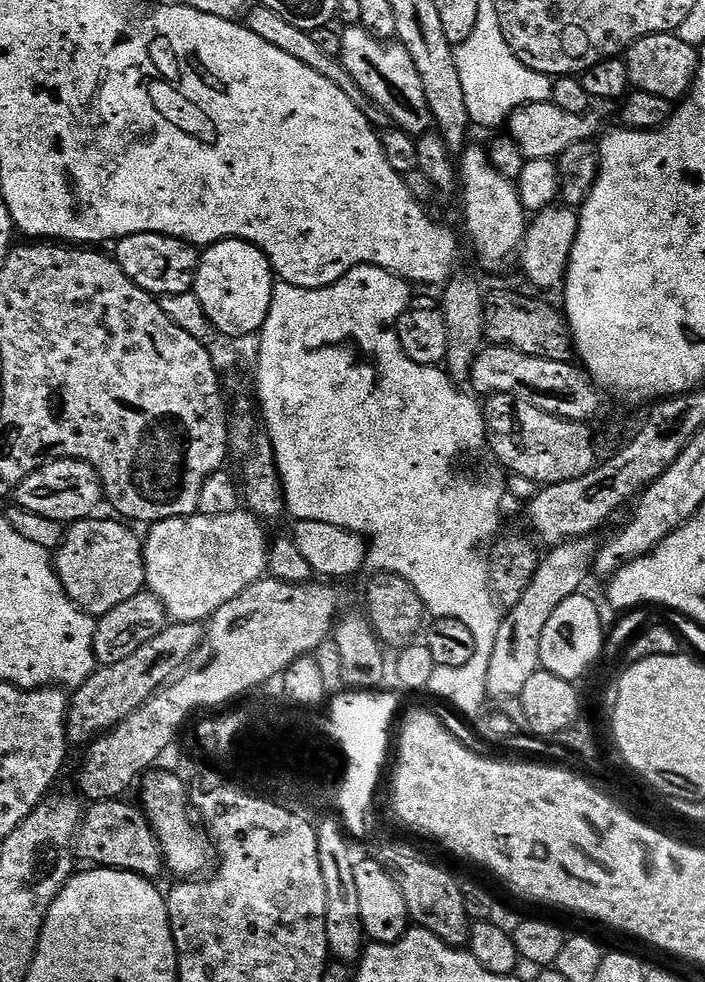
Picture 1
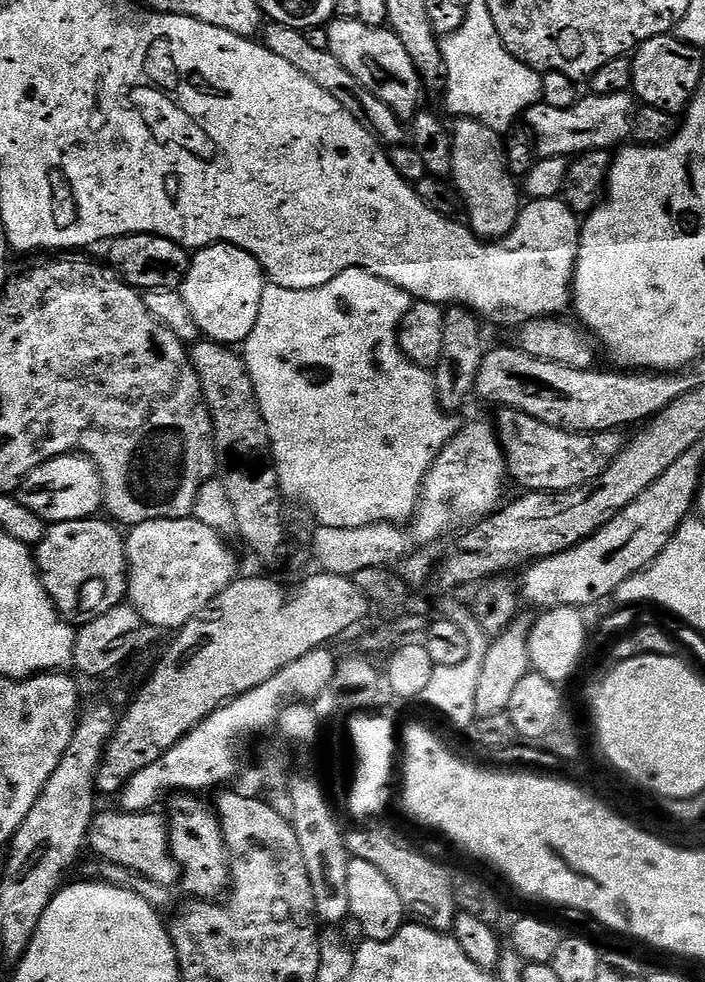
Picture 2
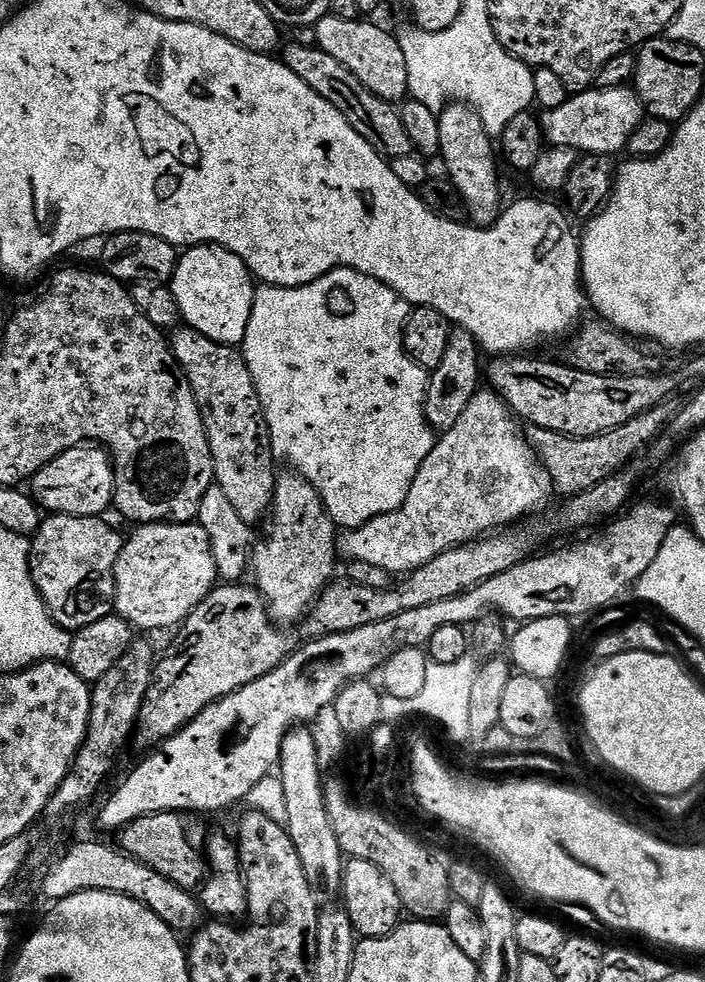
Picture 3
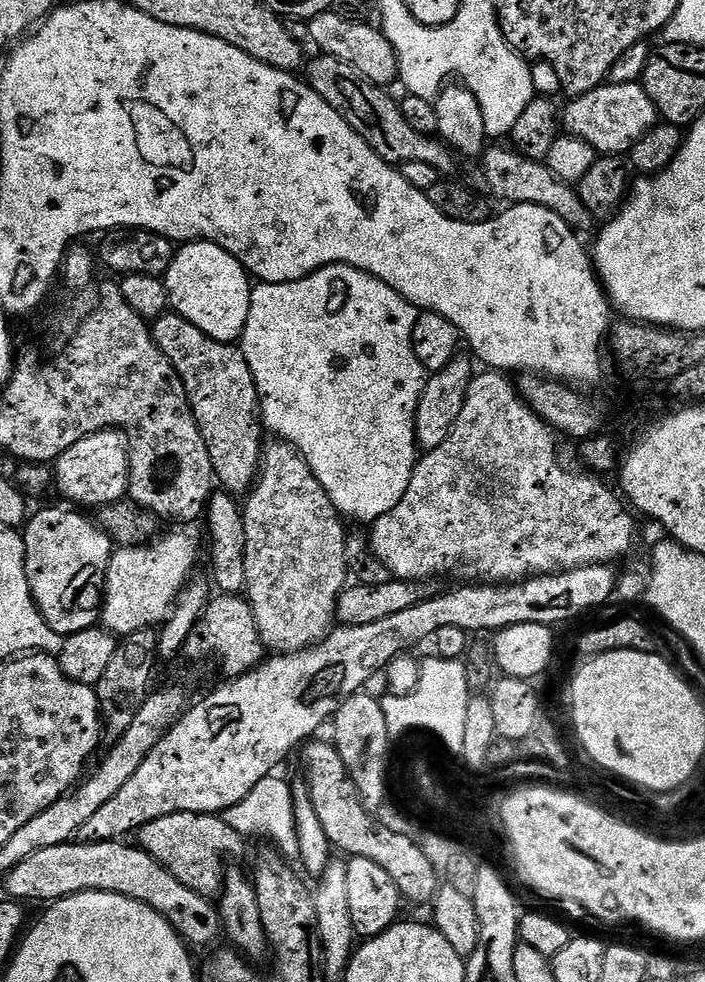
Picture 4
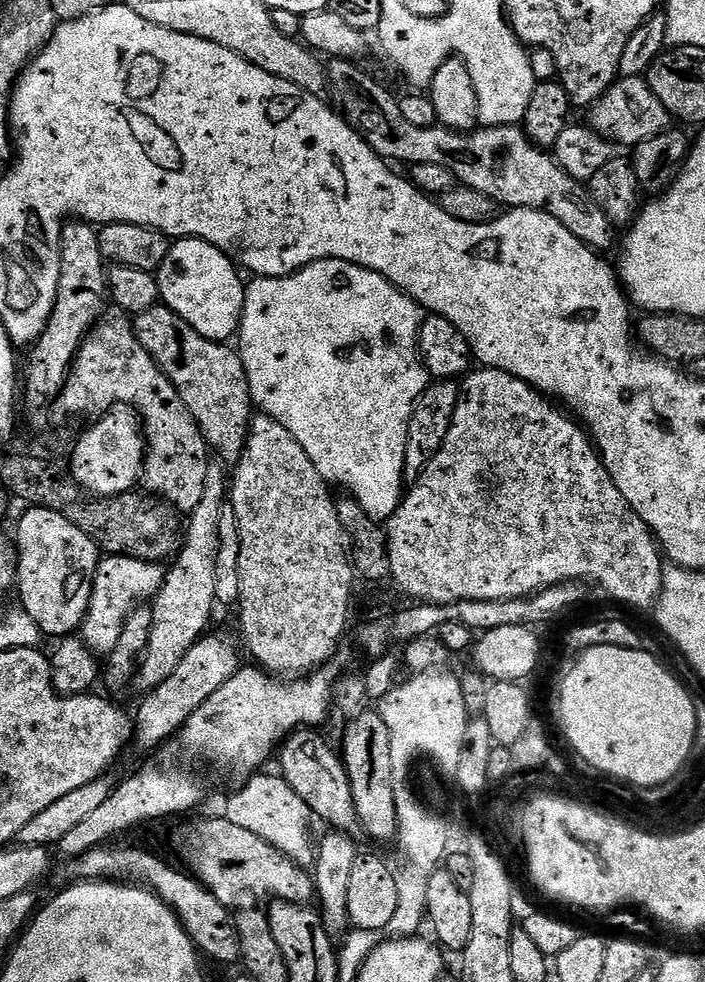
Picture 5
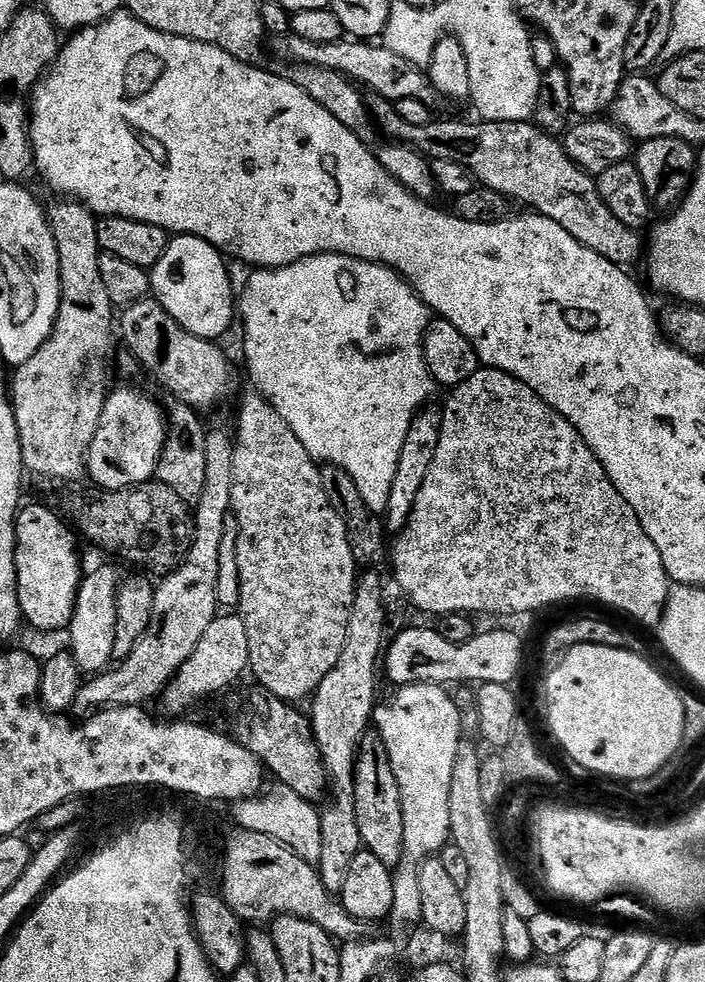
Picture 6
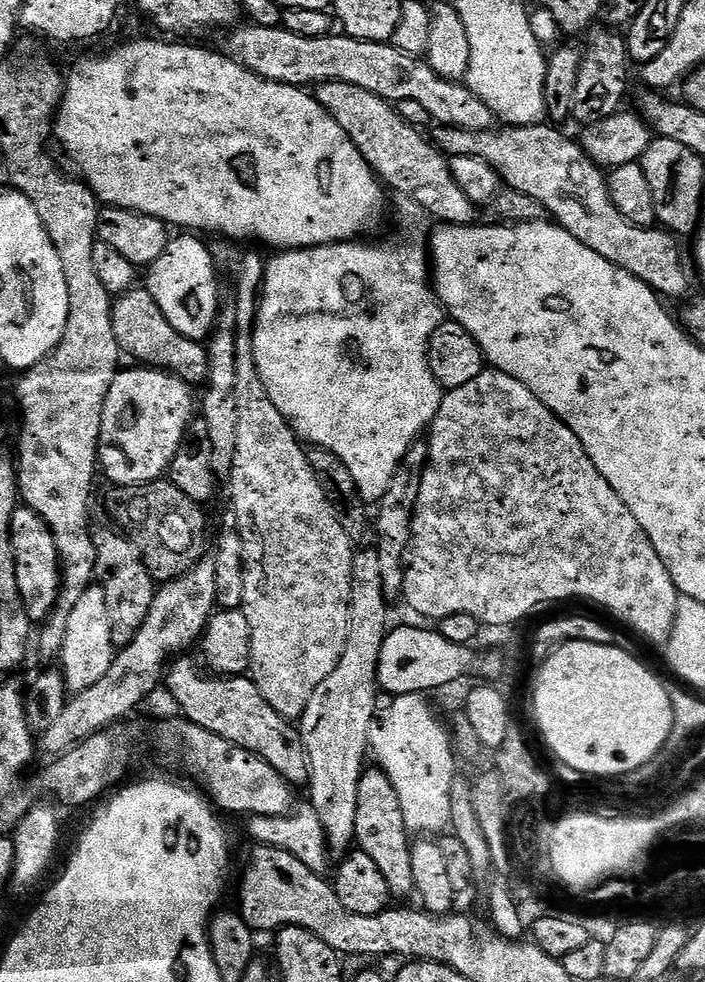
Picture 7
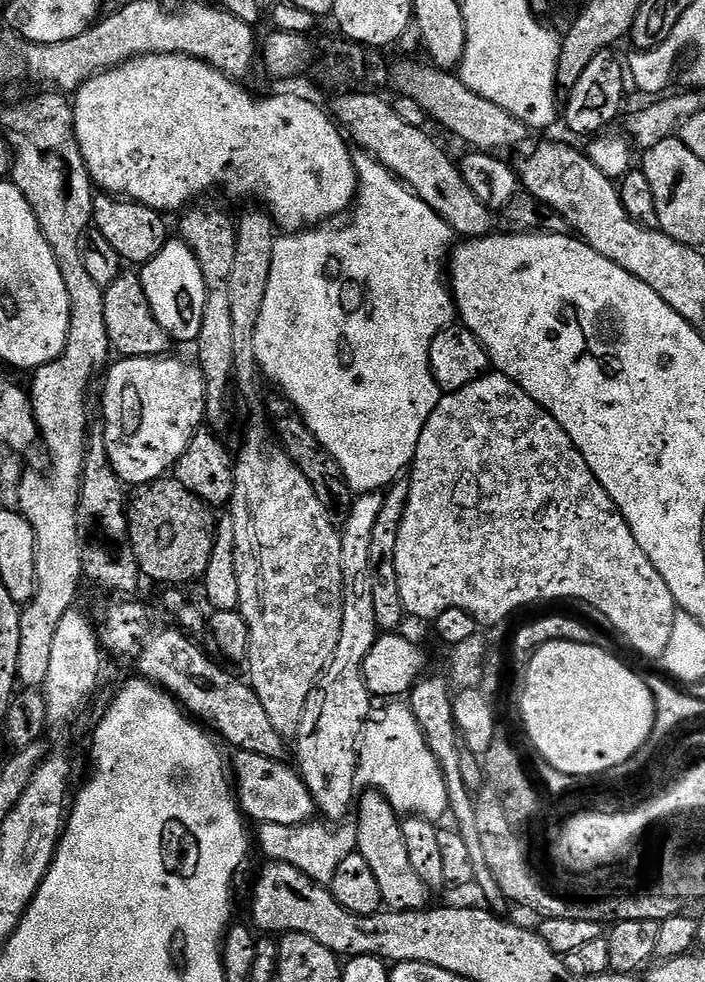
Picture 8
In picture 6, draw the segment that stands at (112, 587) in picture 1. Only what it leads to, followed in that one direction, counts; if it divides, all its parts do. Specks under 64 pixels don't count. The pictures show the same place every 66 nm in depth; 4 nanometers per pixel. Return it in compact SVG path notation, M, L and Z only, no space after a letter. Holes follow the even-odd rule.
M25 503L16 513L16 565L18 566L18 602L27 623L32 623L40 632L56 632L67 629L76 609L80 593L80 552L76 549L78 536L59 515L55 516L44 504Z

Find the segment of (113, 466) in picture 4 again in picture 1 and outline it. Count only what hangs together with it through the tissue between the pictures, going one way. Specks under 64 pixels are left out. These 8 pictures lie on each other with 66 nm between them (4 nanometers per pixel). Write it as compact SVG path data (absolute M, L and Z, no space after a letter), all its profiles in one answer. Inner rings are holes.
M61 458L50 460L37 472L32 472L14 489L14 504L21 512L32 516L57 520L68 526L77 520L86 520L93 515L96 503L101 503L102 489L91 468L80 460Z

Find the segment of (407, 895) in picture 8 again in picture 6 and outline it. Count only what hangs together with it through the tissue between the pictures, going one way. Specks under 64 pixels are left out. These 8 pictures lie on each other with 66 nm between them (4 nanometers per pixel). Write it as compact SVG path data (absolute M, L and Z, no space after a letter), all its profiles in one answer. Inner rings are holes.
M369 730L364 733L356 755L356 777L354 778L354 802L360 843L374 858L386 862L393 870L399 869L404 859L404 823L402 822L402 794L398 790L398 778L390 766L386 746L380 733Z

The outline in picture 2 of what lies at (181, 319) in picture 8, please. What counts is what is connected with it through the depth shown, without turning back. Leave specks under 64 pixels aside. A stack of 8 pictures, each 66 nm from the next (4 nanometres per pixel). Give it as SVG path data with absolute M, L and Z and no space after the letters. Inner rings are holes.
M211 244L191 257L182 291L194 322L207 339L225 346L240 346L248 339L266 287L264 267L246 250L233 244Z

